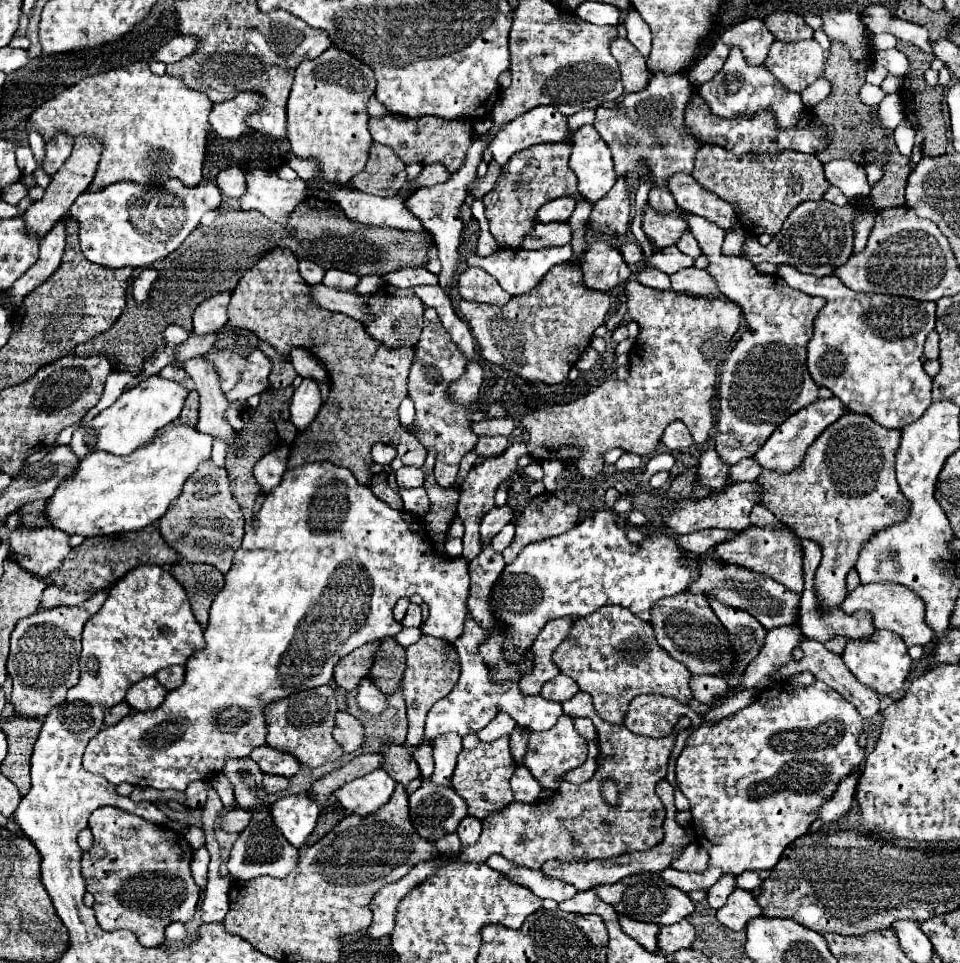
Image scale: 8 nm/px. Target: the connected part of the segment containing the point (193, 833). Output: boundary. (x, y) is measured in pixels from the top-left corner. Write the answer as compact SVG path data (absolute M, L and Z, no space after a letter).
M190 827L190 831L186 833L186 841L190 843L192 849L200 849L204 847L204 833L198 827Z

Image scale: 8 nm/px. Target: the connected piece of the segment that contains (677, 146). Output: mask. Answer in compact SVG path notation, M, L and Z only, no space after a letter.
M658 71L652 75L644 91L624 95L626 105L620 105L618 109L598 107L594 127L610 147L618 175L638 175L640 157L646 159L646 165L652 173L652 185L658 187L664 187L666 177L674 173L692 173L694 155L696 149L700 149L700 143L684 131L684 107L690 99L690 93L692 85L684 75L668 75Z

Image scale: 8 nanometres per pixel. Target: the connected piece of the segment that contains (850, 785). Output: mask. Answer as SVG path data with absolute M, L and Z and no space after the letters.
M852 773L850 777L842 779L842 785L838 785L838 791L834 793L834 797L820 807L820 815L818 817L824 823L834 821L834 819L838 819L838 817L848 813L848 809L852 805L852 799L854 799L856 783L858 783L858 773Z

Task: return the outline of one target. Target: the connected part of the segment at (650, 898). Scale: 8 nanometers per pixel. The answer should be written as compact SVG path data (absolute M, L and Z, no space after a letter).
M638 873L638 875L630 875L624 877L622 881L614 883L614 885L602 885L596 887L598 897L604 903L610 903L618 915L626 915L630 919L636 921L644 921L644 923L656 923L656 925L672 925L682 921L684 917L688 917L694 911L694 903L690 901L688 893L674 889L672 885L668 885L666 881L662 881L662 877L658 873Z

